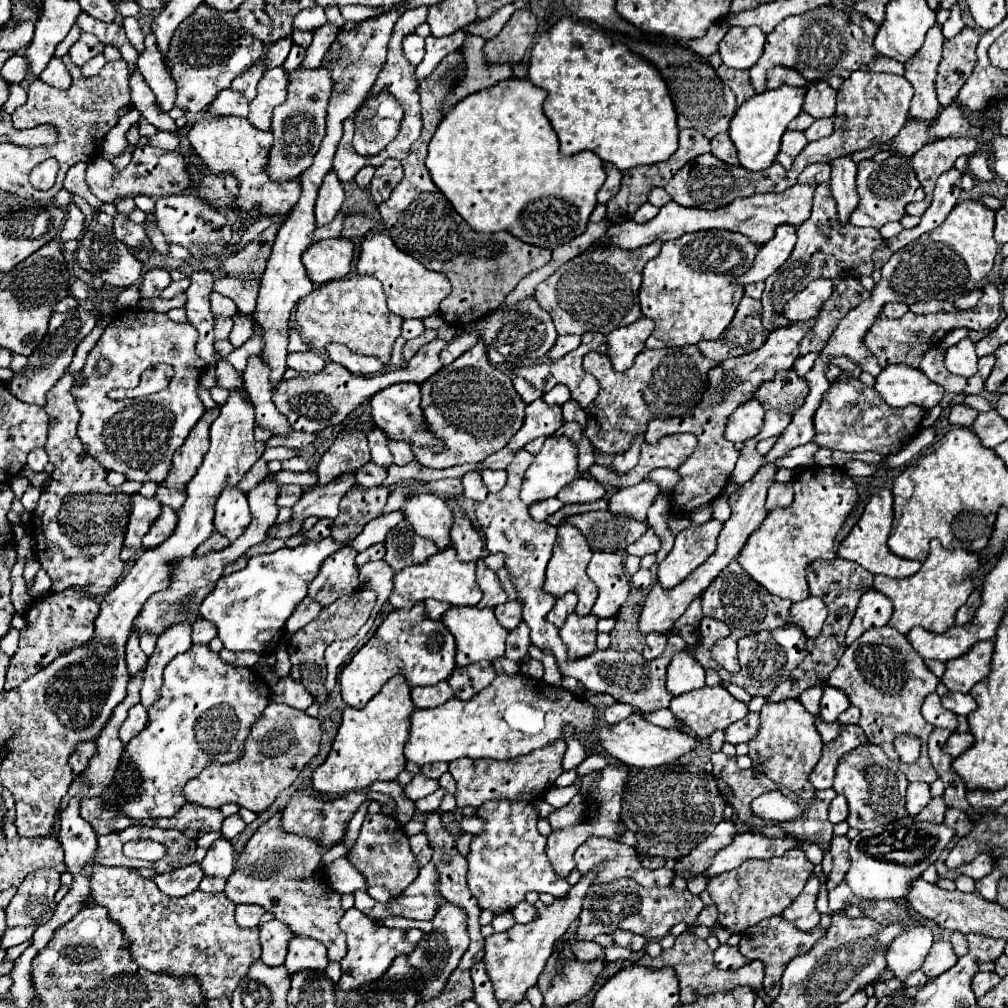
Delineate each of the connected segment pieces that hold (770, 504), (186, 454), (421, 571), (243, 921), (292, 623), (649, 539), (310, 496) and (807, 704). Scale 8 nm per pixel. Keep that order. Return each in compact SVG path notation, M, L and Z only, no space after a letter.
M792 482L788 484L772 484L766 498L766 512L772 512L776 508L788 508L792 504Z
M208 410L198 420L198 424L190 430L186 442L180 446L180 450L176 450L174 460L172 460L174 466L162 484L166 484L168 488L184 490L186 484L194 478L196 470L200 468L204 454L208 452L208 446L210 446L208 430L210 430L210 424L216 418L216 414L218 414L218 410Z
M446 548L434 554L422 566L408 566L394 578L394 592L390 596L390 604L394 608L412 608L416 602L424 602L428 598L450 602L452 606L476 606L482 600L482 592L476 584L476 562L460 562L456 558L454 548Z
M238 904L236 906L236 922L242 928L256 928L260 924L262 914L264 914L264 908L256 906L256 904Z
M306 596L306 598L296 606L296 612L288 618L288 622L286 622L286 632L288 632L288 634L298 632L298 630L304 628L312 618L316 618L320 610L322 610L322 606L320 606L318 602L314 602L312 598Z
M648 528L648 532L642 536L642 538L638 538L634 544L630 544L628 548L626 548L626 552L628 554L636 554L636 556L646 556L646 554L654 554L654 552L658 552L660 550L660 540L658 540L658 536L654 534L654 530L652 528Z
M342 474L340 478L328 482L326 486L316 486L304 492L300 502L294 506L294 518L336 518L338 504L344 494L356 484L356 474Z
M808 688L802 696L800 696L800 702L802 706L814 714L814 716L820 716L820 698L822 698L822 688Z

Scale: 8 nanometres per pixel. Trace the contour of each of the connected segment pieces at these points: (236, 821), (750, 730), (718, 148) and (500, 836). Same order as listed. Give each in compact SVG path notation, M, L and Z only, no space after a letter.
M240 814L228 816L228 818L224 820L224 824L222 824L222 836L228 838L228 840L232 840L232 838L238 836L244 828L246 828L246 824L244 824L244 820L240 818Z
M750 712L744 720L732 724L732 726L724 732L726 742L730 742L730 744L734 744L734 746L736 746L736 744L742 744L742 742L750 742L750 738L756 736L758 724L760 724L758 716L756 716L754 712Z
M728 132L718 134L716 138L712 138L712 154L716 158L720 158L722 162L726 162L726 164L732 164L732 166L738 166L740 164L738 162L738 154L736 154L736 146L730 140Z
M488 800L482 806L476 808L476 816L484 820L484 832L472 838L470 844L470 854L466 856L468 860L468 886L470 892L478 898L478 906L482 910L490 910L494 914L502 914L512 910L518 902L524 900L524 894L530 890L536 892L550 892L554 898L566 898L570 884L564 878L558 878L548 862L548 856L544 854L546 850L546 838L536 830L536 820L538 820L538 810L534 802L524 802L524 800Z

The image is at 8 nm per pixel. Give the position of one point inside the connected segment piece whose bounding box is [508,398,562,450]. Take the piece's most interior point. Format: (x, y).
(541, 419)

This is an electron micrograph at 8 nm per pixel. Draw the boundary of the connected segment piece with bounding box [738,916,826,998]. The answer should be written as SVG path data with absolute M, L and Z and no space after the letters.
M772 916L772 918L766 918L764 922L760 922L758 926L752 926L748 928L744 934L742 934L742 940L740 940L740 952L748 958L748 960L760 960L764 962L764 968L766 968L766 976L764 976L764 990L768 996L776 998L778 992L780 992L780 978L782 978L782 972L784 968L788 966L788 962L794 958L794 956L800 956L800 954L806 954L820 938L824 938L826 930L822 926L816 926L814 930L798 930L796 926L792 926L792 922L784 920L782 916Z

